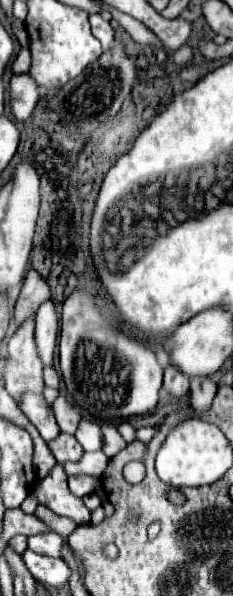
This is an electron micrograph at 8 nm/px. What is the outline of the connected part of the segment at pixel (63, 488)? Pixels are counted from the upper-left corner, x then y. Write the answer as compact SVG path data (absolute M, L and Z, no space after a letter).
M63 464L53 466L47 478L39 482L35 494L39 502L45 504L49 510L53 510L57 516L67 516L75 520L77 524L87 524L91 518L91 512L85 508L83 500L69 492L67 474L63 470Z

